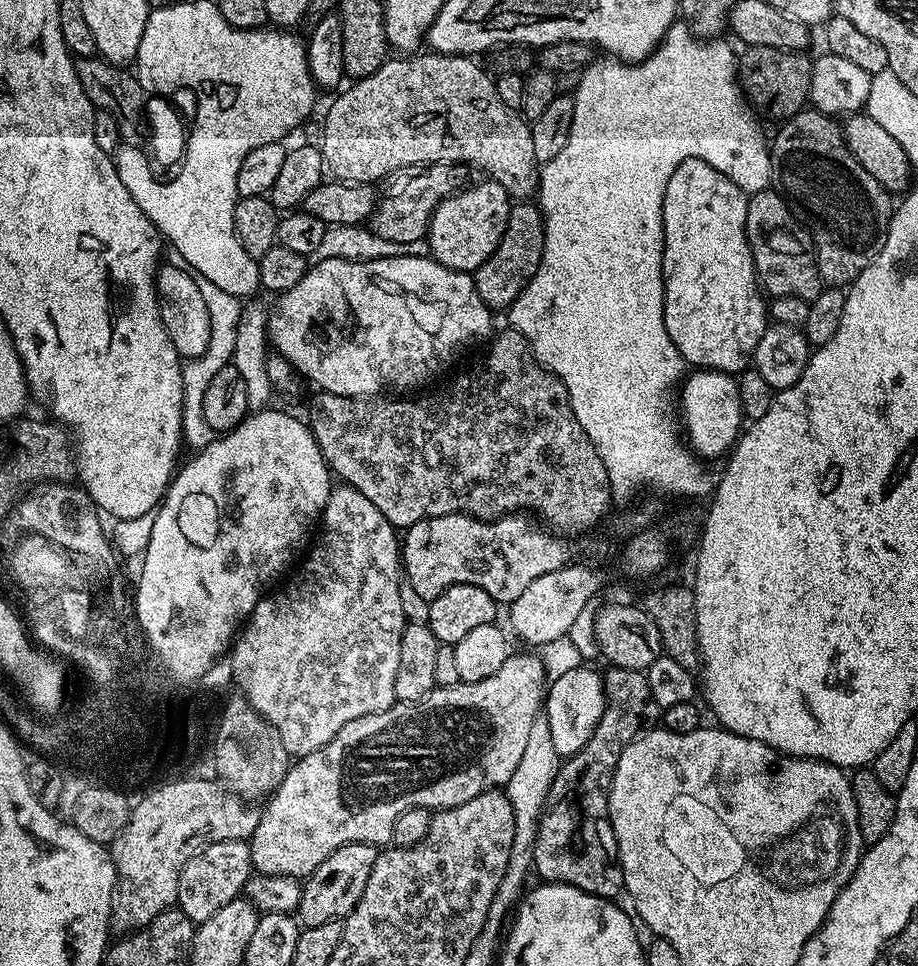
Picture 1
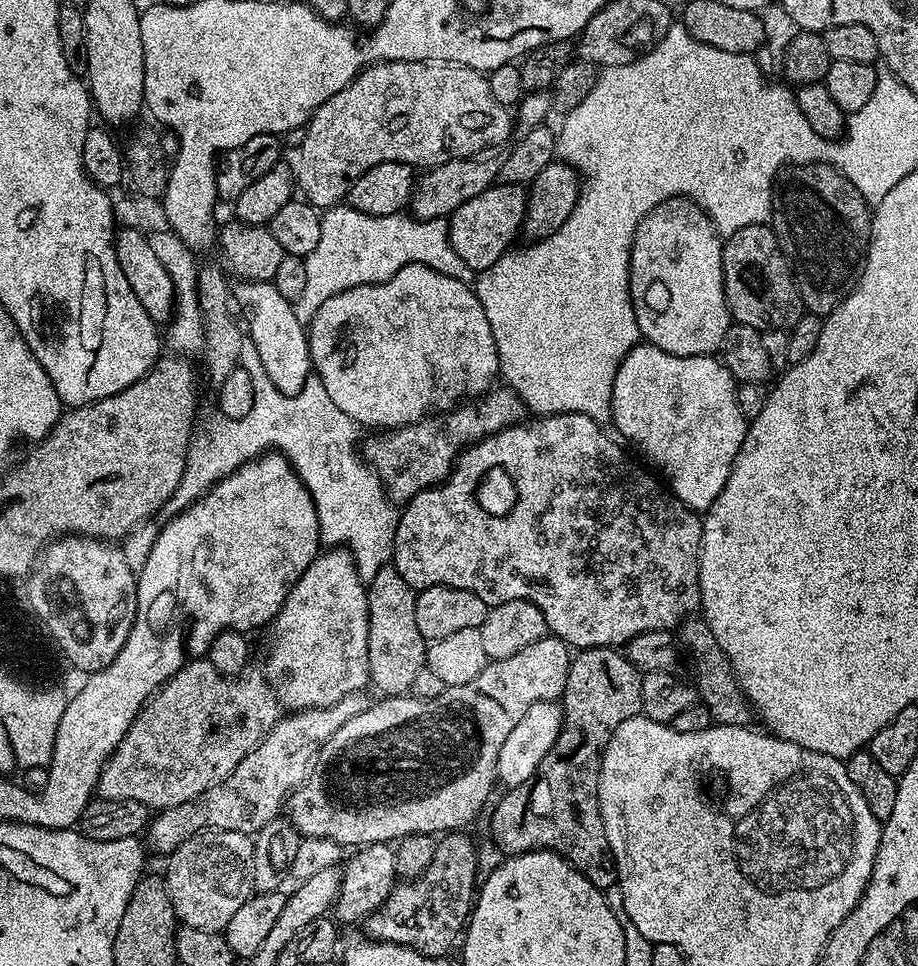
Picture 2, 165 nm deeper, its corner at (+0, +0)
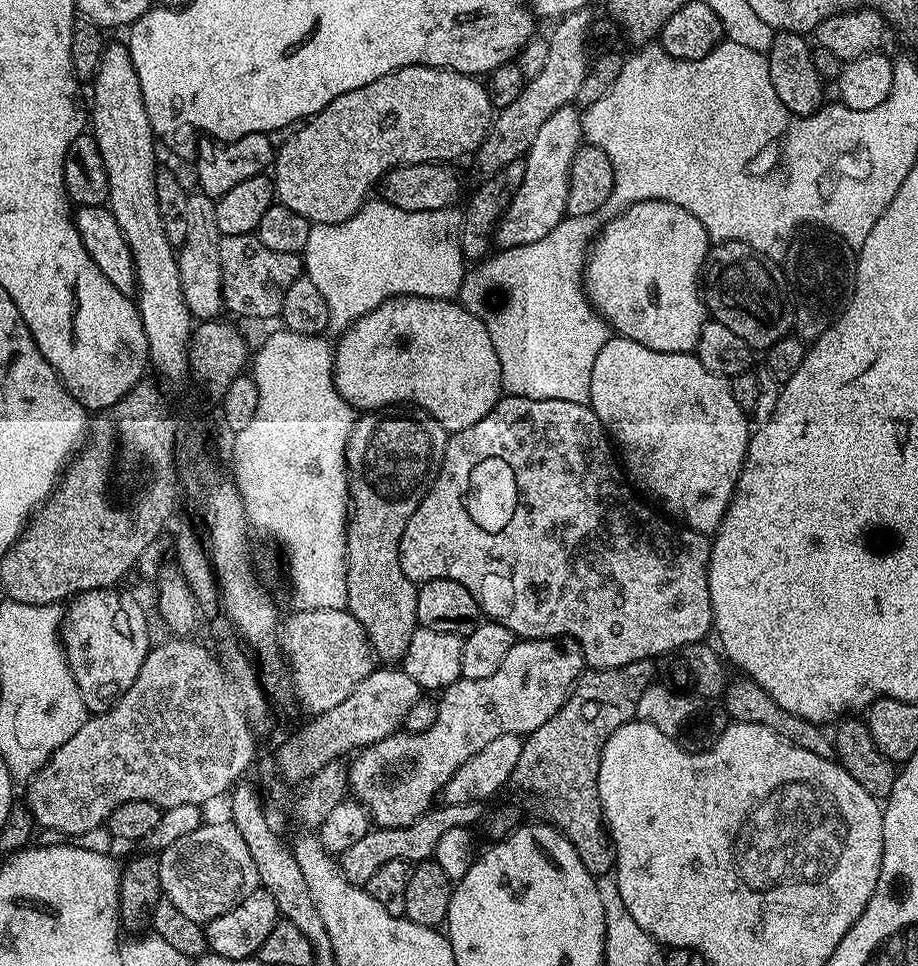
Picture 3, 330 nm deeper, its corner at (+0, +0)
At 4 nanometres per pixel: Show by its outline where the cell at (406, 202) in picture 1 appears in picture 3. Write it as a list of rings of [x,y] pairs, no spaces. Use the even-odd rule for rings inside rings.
[[[579,8],[555,21],[556,29],[552,36],[547,37],[550,58],[542,74],[531,77],[525,83],[522,94],[518,94],[517,100],[495,113],[488,134],[475,153],[474,159],[480,163],[481,177],[492,177],[508,163],[527,154],[534,138],[538,138],[538,130],[542,130],[542,122],[546,122],[546,118],[550,118],[554,110],[567,107],[576,100],[582,78],[586,78],[590,63],[588,44],[590,48],[590,33],[594,28],[594,16],[590,13],[588,8]]]

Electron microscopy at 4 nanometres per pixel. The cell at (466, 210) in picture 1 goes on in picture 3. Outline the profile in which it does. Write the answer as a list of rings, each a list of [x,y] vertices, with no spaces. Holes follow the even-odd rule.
[[[567,106],[554,110],[546,122],[542,122],[542,130],[538,130],[538,138],[530,146],[523,157],[525,162],[525,180],[514,194],[494,229],[495,243],[501,249],[514,246],[526,246],[530,242],[538,242],[538,238],[546,238],[554,226],[565,220],[568,210],[568,191],[572,188],[572,164],[576,153],[584,140],[584,122],[579,107]]]

